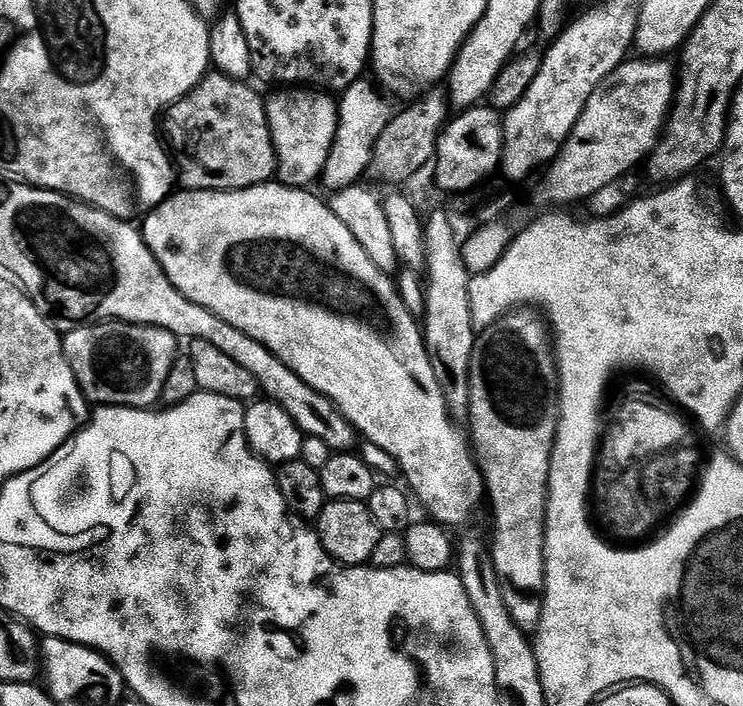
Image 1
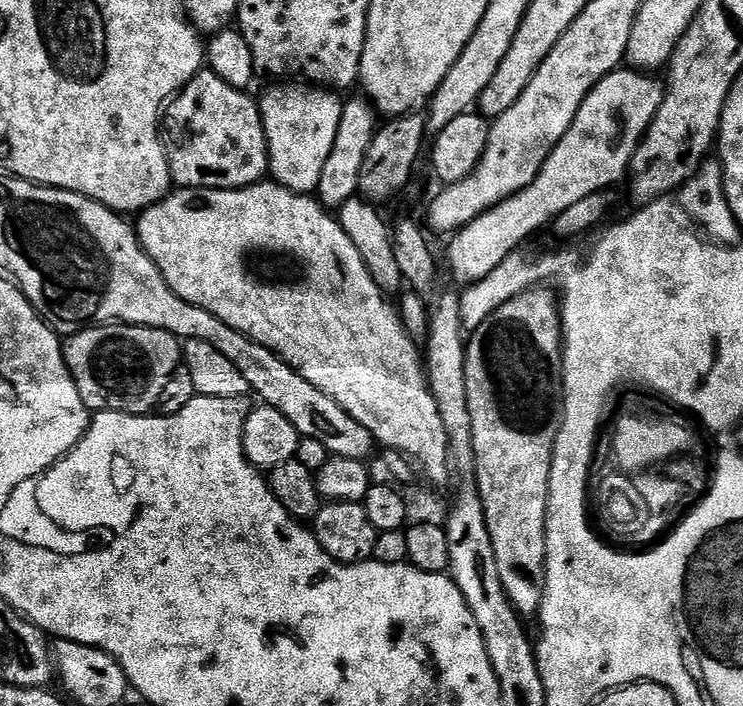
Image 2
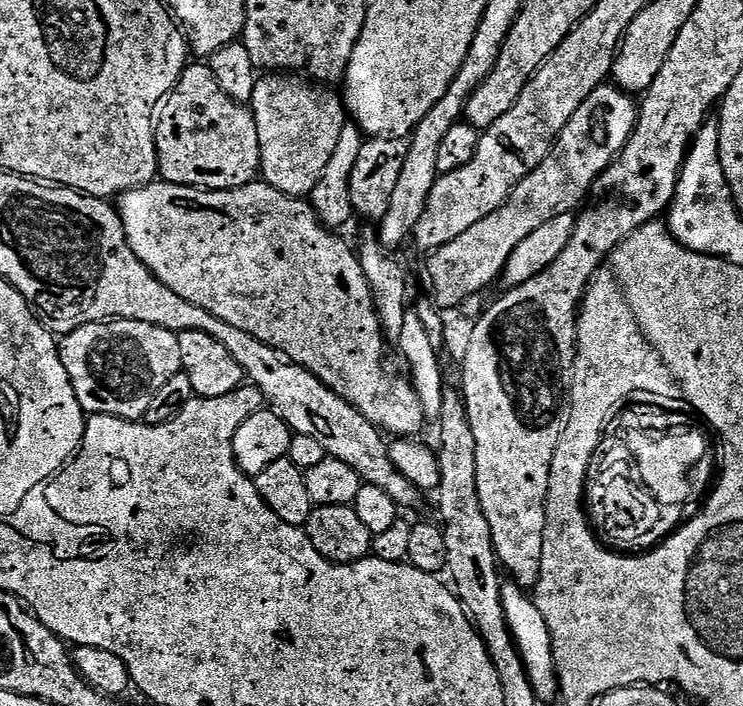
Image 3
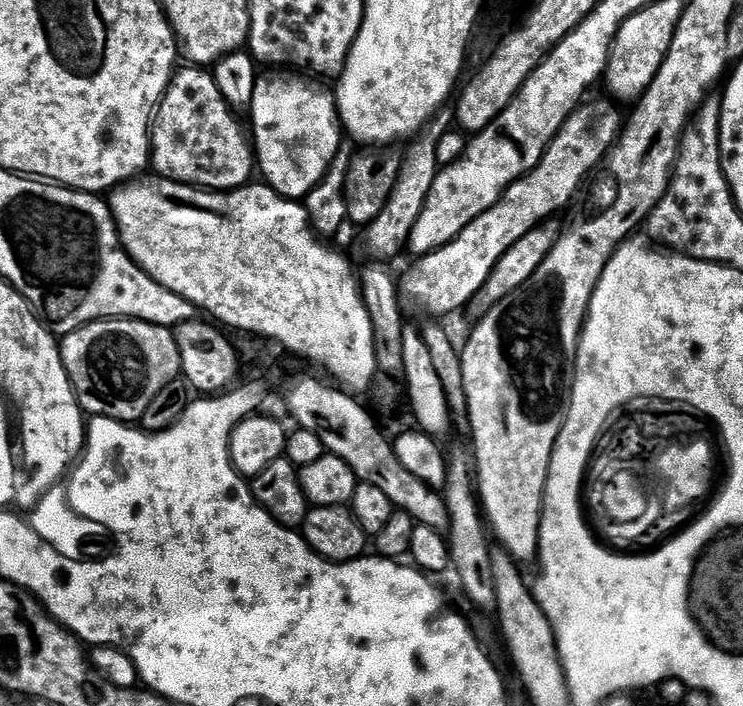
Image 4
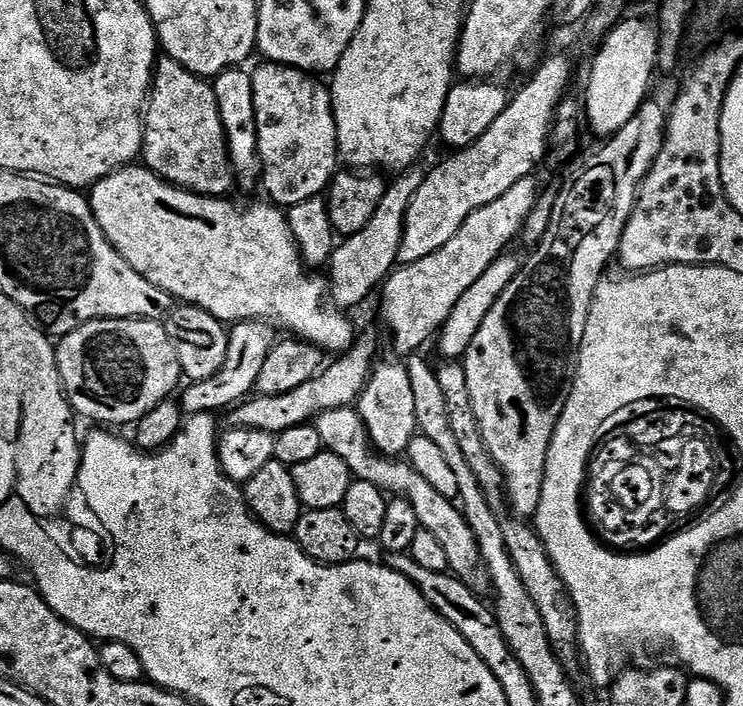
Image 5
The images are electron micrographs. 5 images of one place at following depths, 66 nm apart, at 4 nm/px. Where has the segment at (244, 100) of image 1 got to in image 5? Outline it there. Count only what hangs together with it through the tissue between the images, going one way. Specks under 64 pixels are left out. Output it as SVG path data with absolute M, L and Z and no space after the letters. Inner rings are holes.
M167 54L161 55L157 59L154 75L152 77L152 86L150 95L146 101L146 111L142 116L142 123L144 126L144 146L142 149L143 163L150 171L156 173L163 180L170 184L175 184L177 188L184 188L188 192L197 192L200 196L219 196L221 198L229 195L232 184L234 188L234 173L232 170L232 162L228 159L228 139L224 133L222 126L222 118L220 117L220 107L216 101L216 89L207 79L194 75L190 70L186 70L186 66L182 66L174 58L170 58Z

